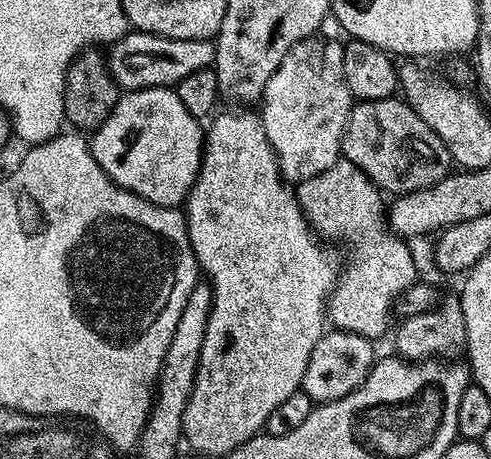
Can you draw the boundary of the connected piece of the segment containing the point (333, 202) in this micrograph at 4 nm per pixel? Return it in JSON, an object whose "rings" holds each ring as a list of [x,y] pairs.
{"rings":[[[339,158],[328,170],[323,170],[322,173],[297,183],[295,189],[296,201],[300,203],[302,214],[317,237],[328,242],[345,240],[346,243],[356,247],[352,252],[352,257],[343,265],[338,283],[326,301],[326,316],[331,327],[341,332],[365,336],[373,342],[379,341],[379,336],[384,336],[388,332],[388,323],[392,320],[392,312],[394,316],[398,301],[407,292],[409,286],[417,283],[418,280],[416,260],[412,257],[410,249],[372,248],[375,244],[383,242],[384,232],[386,233],[386,200],[384,204],[383,198],[385,197],[381,189],[376,187],[375,182],[367,177],[363,170],[343,158]]]}

